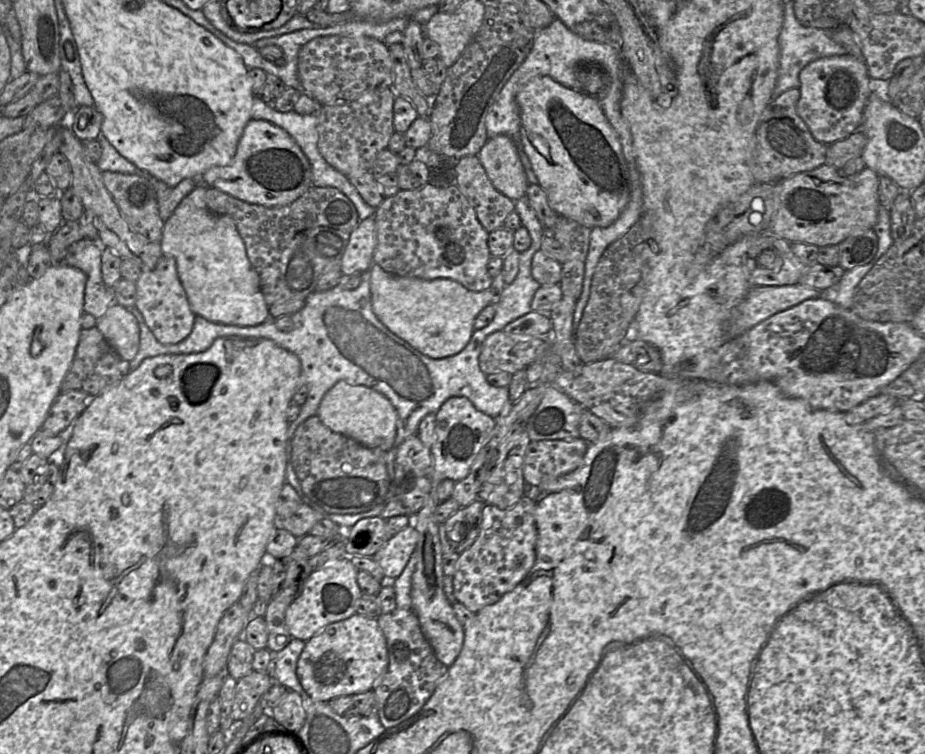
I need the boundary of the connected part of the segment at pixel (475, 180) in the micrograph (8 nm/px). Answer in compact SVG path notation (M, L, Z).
M478 155L457 160L454 183L475 210L478 221L489 233L502 227L506 217L515 209L515 202L493 186Z

